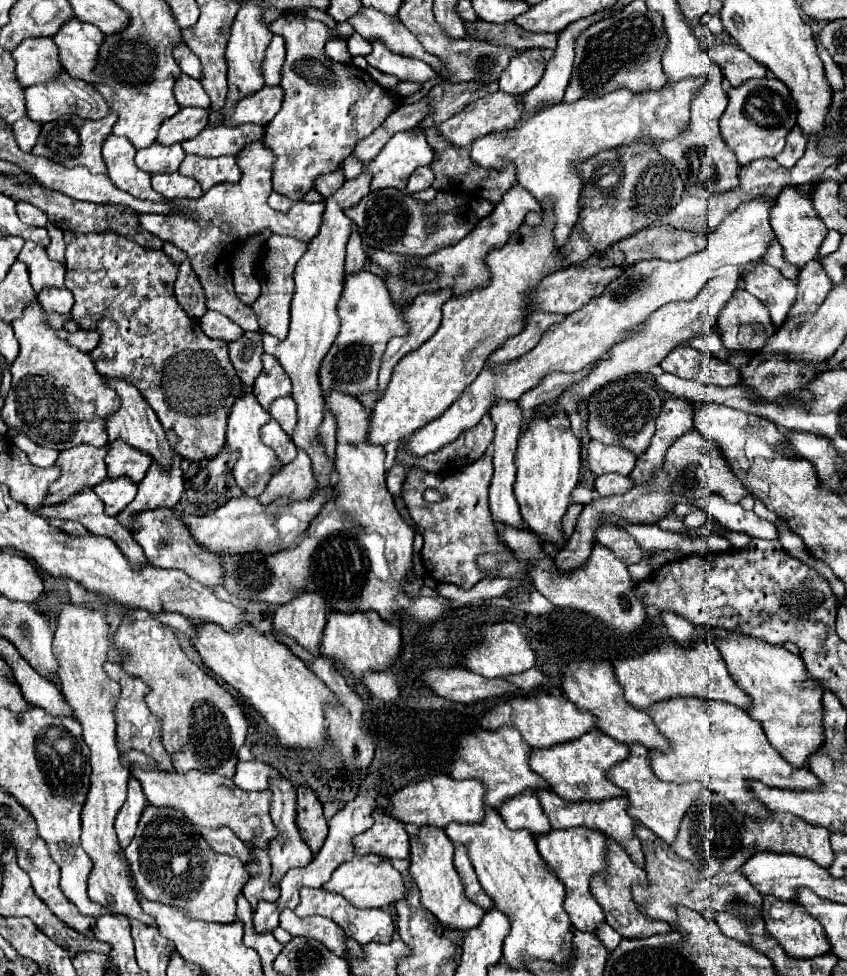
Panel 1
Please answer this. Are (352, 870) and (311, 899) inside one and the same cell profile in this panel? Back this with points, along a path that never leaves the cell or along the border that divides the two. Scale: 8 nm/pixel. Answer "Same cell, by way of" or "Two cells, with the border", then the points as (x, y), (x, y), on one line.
Two cells, with the border (322, 887), (324, 890), (334, 892), (334, 894), (340, 894), (350, 904), (358, 908), (387, 908)

